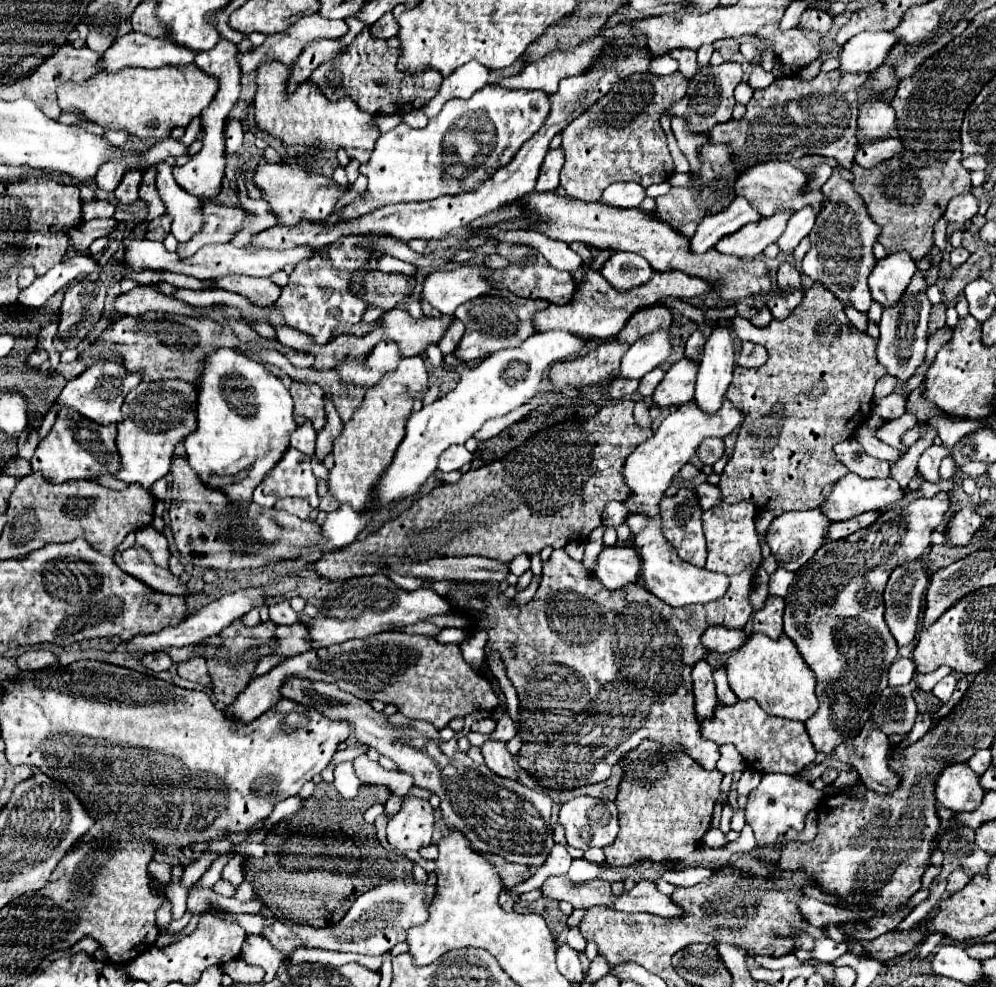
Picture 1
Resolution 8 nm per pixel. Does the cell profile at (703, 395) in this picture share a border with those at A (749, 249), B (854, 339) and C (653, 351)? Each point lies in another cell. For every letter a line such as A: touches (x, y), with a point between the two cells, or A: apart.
A: apart
B: touches (731, 381)
C: apart

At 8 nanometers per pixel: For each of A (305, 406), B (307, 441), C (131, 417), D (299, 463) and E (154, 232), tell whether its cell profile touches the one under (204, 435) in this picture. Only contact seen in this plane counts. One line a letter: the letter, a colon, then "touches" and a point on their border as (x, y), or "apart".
A: touches (293, 406)
B: touches (290, 436)
C: touches (196, 411)
D: touches (268, 474)
E: apart

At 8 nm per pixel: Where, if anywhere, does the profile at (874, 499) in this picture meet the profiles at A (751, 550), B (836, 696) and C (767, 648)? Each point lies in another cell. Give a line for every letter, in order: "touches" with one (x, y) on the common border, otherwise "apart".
A: apart
B: touches (898, 503)
C: apart

